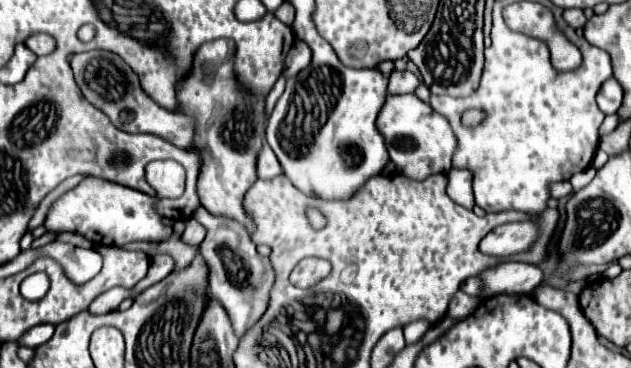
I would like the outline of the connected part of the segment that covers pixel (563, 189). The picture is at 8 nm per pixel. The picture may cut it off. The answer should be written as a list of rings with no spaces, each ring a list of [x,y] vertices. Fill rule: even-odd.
[[[561,181],[561,183],[551,183],[549,185],[549,195],[555,197],[555,199],[561,199],[561,197],[567,197],[573,193],[573,187],[569,181]]]

